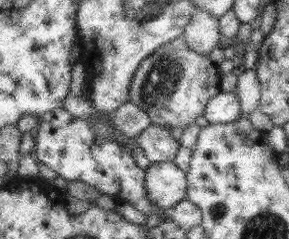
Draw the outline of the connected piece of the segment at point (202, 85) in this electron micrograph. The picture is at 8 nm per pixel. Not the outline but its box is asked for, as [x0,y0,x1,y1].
[129,35,220,140]

